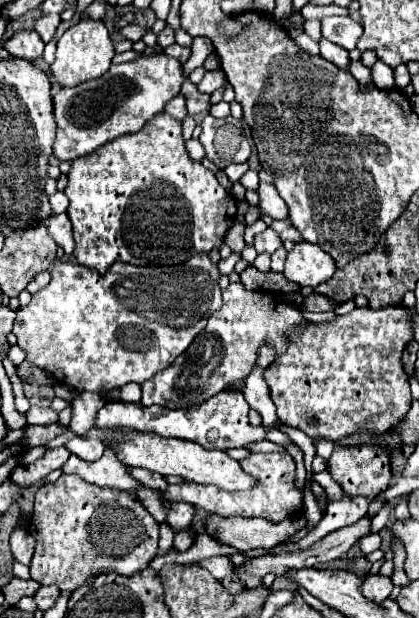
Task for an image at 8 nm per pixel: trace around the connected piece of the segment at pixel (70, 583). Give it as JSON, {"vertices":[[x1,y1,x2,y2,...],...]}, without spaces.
{"vertices":[[63,474,57,482,45,482,35,492,33,506,33,528,29,524,29,534,35,538,35,554,31,560,31,578,39,584,55,584,59,590,73,592,79,588,87,576,93,574,133,574,139,568,147,566,157,552,159,542,159,524,157,520,133,500,127,492,115,488,101,488,81,480,79,476]]}

